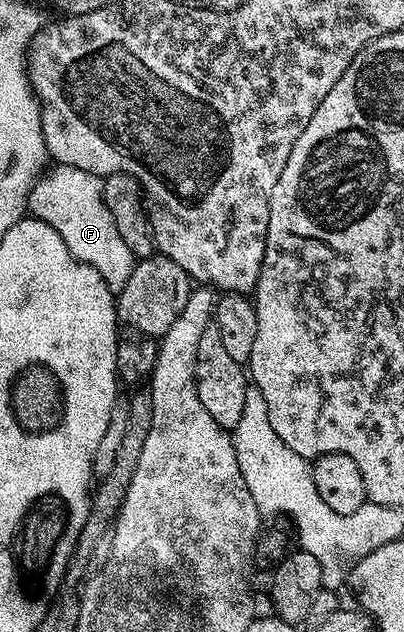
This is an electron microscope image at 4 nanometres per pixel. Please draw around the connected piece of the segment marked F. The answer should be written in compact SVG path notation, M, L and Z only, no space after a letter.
M57 164L35 182L27 208L32 219L47 222L47 226L51 226L51 230L55 230L59 238L63 238L67 250L71 250L76 260L90 264L107 287L119 290L127 282L127 278L131 278L135 258L127 242L123 242L119 230L115 230L115 218L111 218L111 210L107 210L101 193L102 183L102 177L87 170Z

